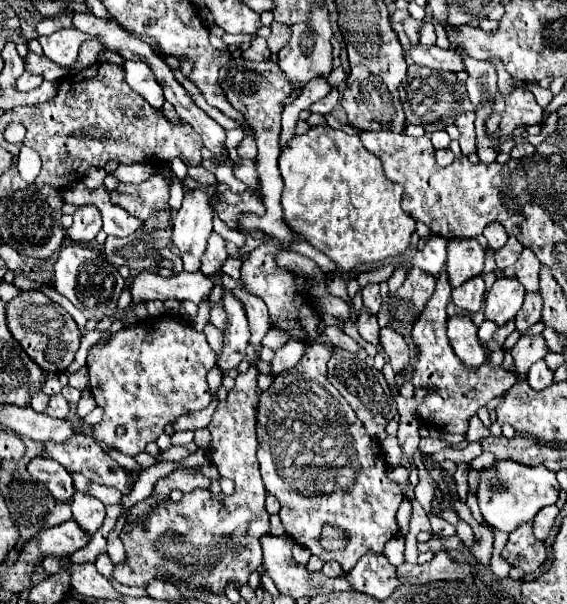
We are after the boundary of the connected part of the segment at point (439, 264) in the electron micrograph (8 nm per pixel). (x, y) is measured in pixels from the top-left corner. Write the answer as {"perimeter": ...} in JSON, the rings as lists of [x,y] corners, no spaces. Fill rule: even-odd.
{"perimeter":[[[434,236],[420,252],[414,254],[412,264],[430,276],[438,278],[440,270],[444,268],[446,262],[446,240],[442,236]]]}

